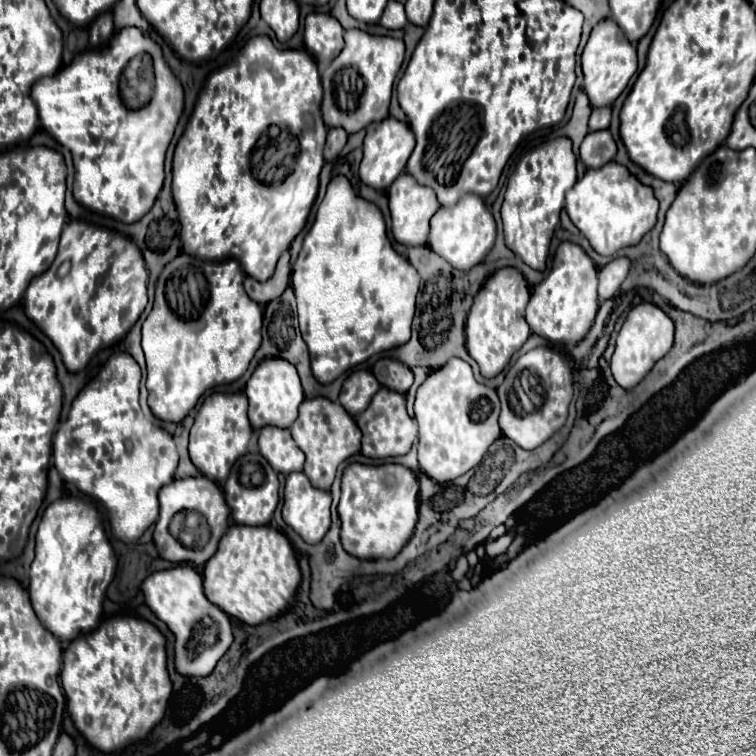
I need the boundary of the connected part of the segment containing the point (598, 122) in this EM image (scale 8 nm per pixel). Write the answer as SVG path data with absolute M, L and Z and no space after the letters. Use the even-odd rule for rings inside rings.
M595 107L591 111L591 117L589 117L589 129L591 131L607 129L609 121L611 121L611 109L609 107Z

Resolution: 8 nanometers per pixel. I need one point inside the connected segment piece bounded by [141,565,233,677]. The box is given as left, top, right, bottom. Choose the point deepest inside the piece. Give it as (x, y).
(202, 631)

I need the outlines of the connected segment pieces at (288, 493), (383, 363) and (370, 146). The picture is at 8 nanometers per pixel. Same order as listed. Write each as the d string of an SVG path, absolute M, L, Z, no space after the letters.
M289 473L283 501L283 521L307 543L319 543L331 525L329 491L315 489L303 473Z
M381 357L375 365L373 365L373 375L379 379L379 383L387 389L399 391L399 393L407 393L407 389L413 383L413 373L407 365L403 365L397 359L389 359L389 357Z
M387 117L383 121L371 123L367 127L367 135L363 141L363 161L359 165L361 181L377 191L385 191L395 181L395 177L403 173L413 147L415 147L415 135L411 133L407 123L397 121L395 117Z

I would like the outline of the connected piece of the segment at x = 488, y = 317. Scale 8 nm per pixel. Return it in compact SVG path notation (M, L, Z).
M503 267L495 271L485 281L481 291L475 295L475 301L471 305L471 311L465 323L465 337L467 337L467 351L477 361L483 377L499 375L509 363L511 355L519 351L521 345L531 335L531 329L523 317L527 301L529 301L527 281L513 267Z

